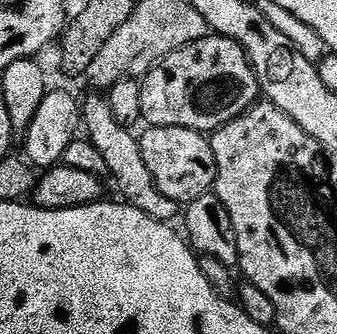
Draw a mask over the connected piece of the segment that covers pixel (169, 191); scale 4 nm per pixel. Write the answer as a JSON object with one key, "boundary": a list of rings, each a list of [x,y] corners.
{"boundary":[[[153,125],[145,130],[138,137],[142,159],[146,159],[146,167],[150,167],[150,175],[154,175],[154,183],[166,199],[174,199],[186,207],[194,199],[213,192],[216,160],[212,142],[205,134],[173,125]]]}

